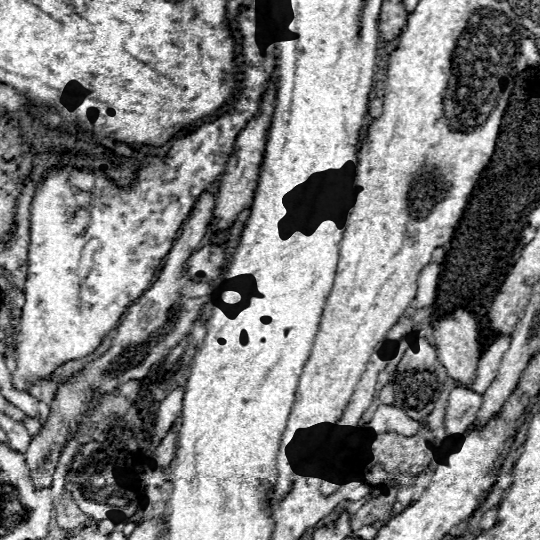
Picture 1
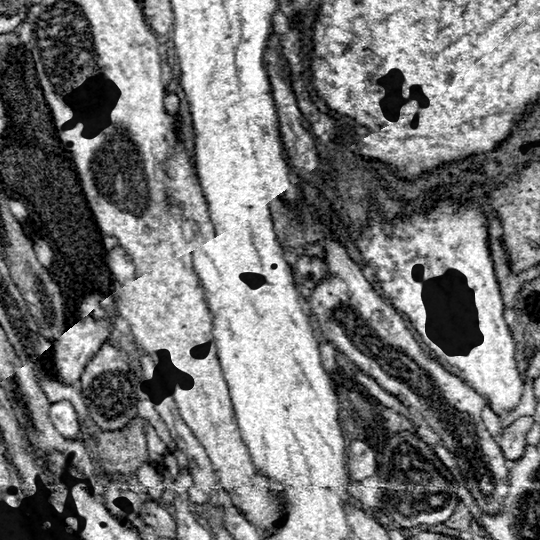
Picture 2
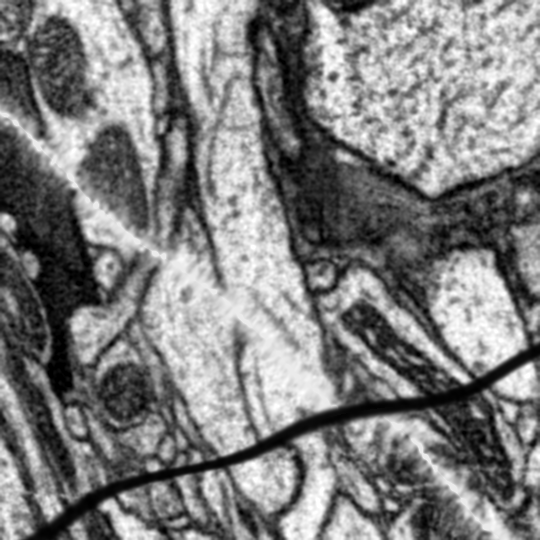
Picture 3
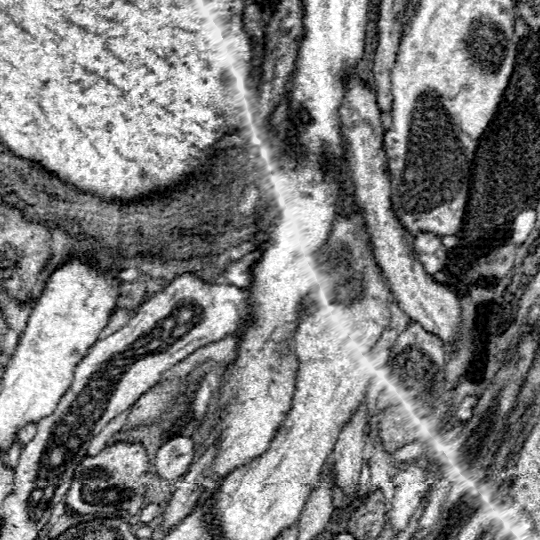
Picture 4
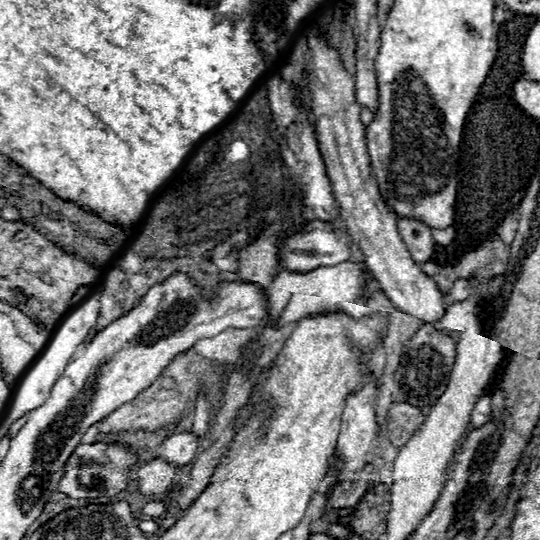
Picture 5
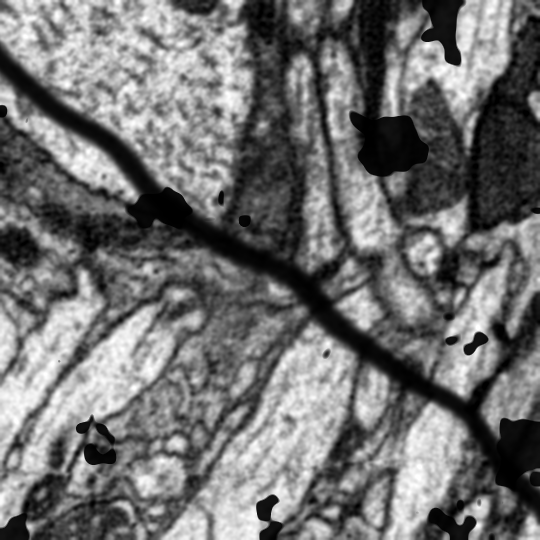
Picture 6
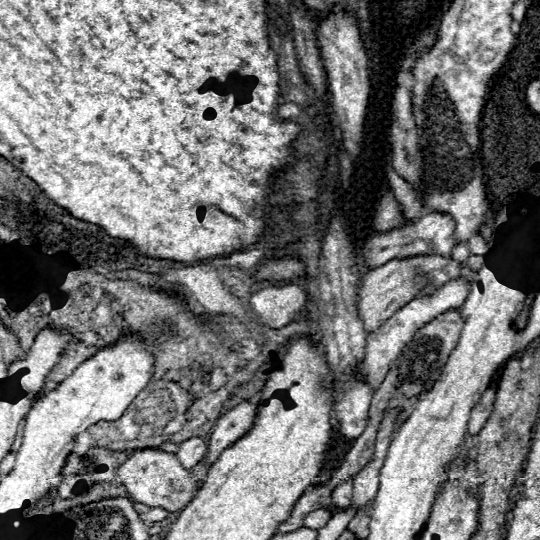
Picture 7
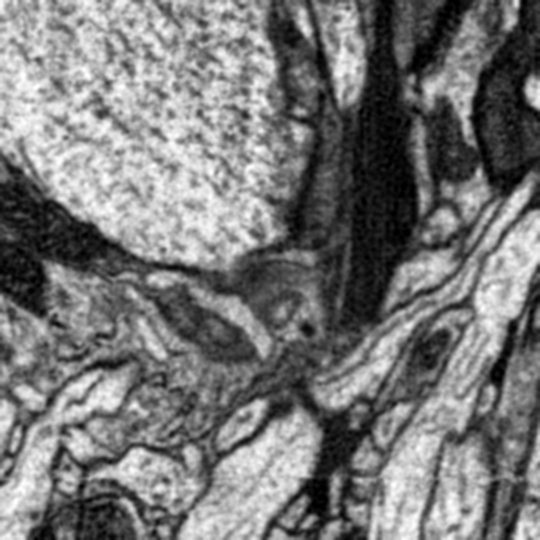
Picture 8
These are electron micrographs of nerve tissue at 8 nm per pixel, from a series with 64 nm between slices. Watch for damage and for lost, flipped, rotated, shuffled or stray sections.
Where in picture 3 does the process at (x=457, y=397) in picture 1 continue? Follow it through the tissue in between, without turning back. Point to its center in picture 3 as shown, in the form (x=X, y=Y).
(x=73, y=421)

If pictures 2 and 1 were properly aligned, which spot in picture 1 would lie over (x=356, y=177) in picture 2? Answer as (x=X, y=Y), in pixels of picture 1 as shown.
(x=171, y=169)

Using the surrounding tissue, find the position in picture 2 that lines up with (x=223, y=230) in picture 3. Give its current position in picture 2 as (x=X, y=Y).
(x=226, y=207)

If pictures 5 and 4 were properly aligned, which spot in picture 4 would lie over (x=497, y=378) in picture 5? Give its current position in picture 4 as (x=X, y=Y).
(x=486, y=372)

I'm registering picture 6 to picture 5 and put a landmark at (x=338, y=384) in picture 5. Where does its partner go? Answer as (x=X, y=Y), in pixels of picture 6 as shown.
(x=354, y=362)

